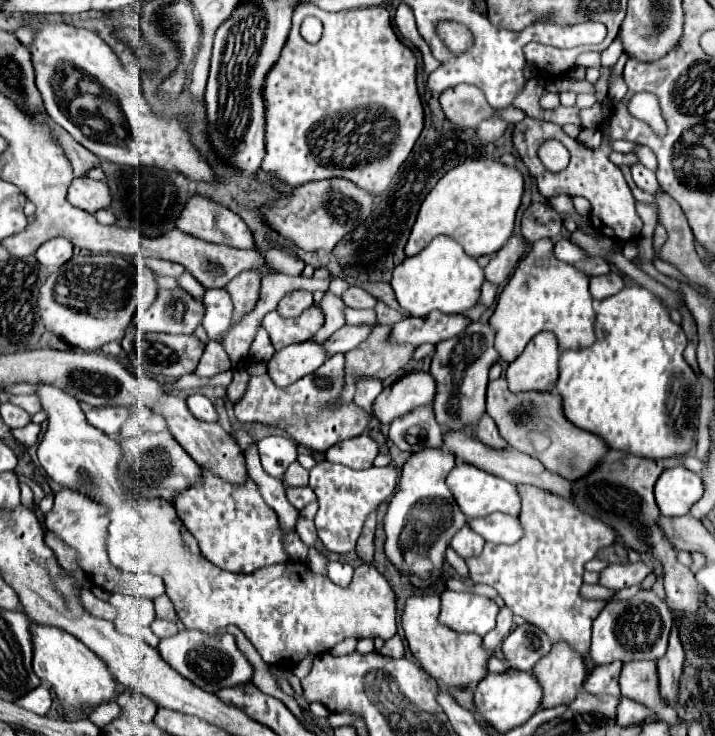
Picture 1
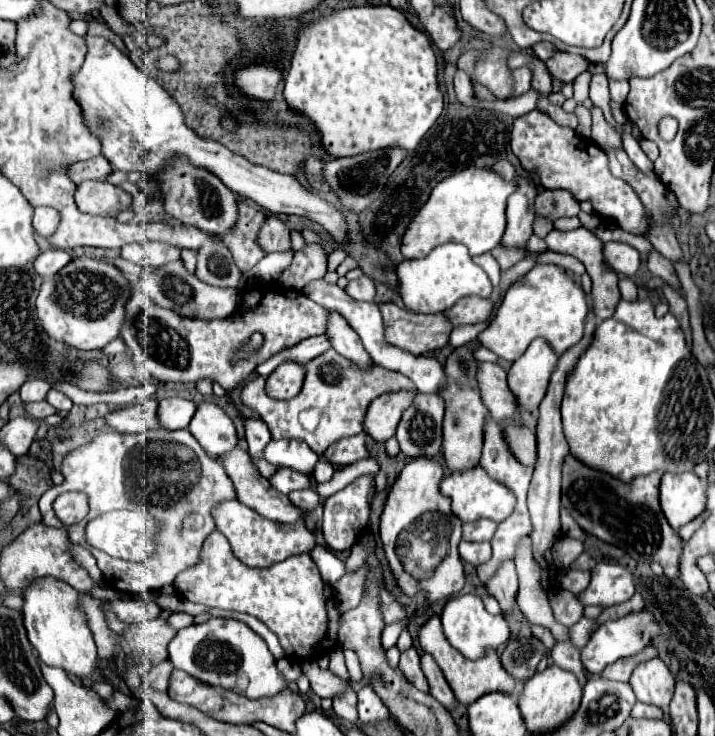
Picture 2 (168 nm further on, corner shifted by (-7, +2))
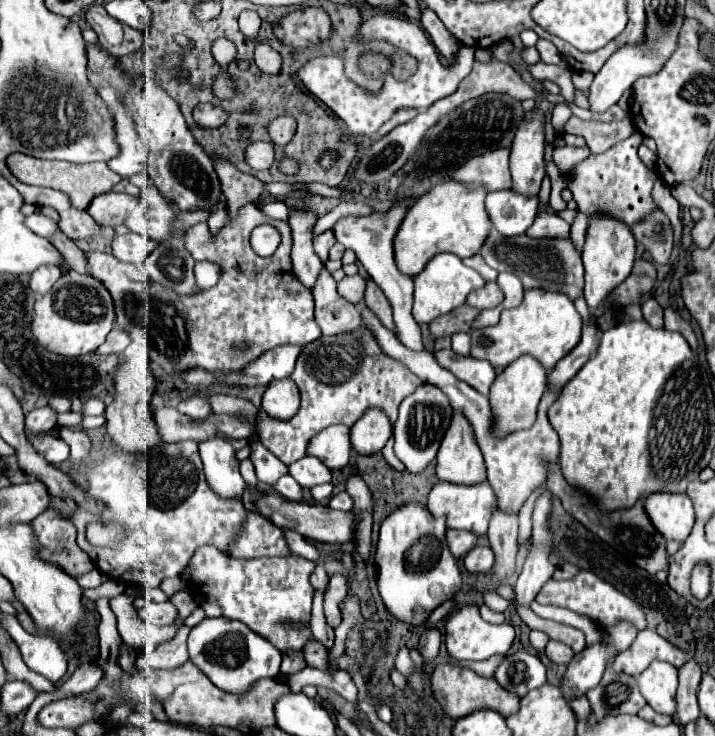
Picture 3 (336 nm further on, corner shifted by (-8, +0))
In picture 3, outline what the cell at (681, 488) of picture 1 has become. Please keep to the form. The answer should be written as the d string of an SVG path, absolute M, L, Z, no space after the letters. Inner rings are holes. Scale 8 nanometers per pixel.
M653 492L645 500L645 510L665 540L685 542L693 524L693 502L685 492Z

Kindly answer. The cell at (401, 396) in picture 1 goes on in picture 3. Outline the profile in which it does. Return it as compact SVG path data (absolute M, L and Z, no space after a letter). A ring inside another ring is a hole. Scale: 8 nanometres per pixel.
M369 408L351 428L351 444L359 454L379 452L393 436L393 424L379 408Z

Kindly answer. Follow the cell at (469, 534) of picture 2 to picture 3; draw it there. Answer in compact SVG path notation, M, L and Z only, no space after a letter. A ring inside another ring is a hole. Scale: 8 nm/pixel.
M447 530L447 544L449 544L451 552L455 554L455 558L465 556L477 542L479 542L479 536L473 534L473 532L465 532L465 530Z

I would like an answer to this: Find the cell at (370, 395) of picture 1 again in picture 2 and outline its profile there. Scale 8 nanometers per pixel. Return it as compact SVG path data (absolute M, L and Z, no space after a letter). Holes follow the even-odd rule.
M326 310L326 332L324 334L326 334L330 346L338 354L356 362L356 366L368 368L372 364L372 358L368 358L368 352L364 350L364 346L360 346L358 334L350 328L350 324L346 322L346 318L340 312Z

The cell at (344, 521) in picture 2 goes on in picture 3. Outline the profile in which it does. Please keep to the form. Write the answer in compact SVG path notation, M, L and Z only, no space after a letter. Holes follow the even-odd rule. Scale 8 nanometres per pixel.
M339 492L337 496L333 496L333 498L331 498L329 506L331 506L333 510L341 510L341 512L349 512L349 510L353 508L353 500L351 500L351 496L349 496L347 492Z

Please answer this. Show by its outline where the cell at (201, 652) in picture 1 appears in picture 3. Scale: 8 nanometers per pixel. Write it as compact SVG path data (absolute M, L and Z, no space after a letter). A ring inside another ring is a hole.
M225 616L205 618L189 632L187 638L189 660L221 690L229 694L243 694L263 678L275 678L279 674L281 652L273 648L263 636L257 636L249 626Z

